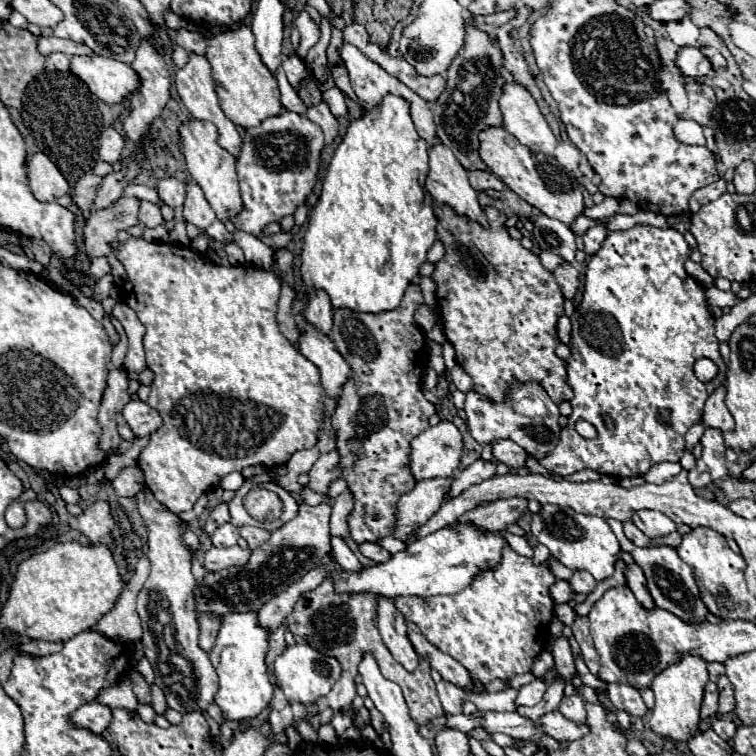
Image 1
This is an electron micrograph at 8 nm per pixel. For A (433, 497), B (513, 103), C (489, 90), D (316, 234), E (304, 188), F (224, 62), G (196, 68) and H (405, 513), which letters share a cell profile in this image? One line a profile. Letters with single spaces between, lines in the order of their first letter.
A H
B
C
D
E
F
G

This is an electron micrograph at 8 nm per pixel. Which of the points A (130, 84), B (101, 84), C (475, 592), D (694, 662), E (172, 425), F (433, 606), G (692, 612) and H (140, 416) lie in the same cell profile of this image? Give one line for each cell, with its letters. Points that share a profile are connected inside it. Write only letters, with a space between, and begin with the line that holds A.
A B
C F
D
E
G
H

